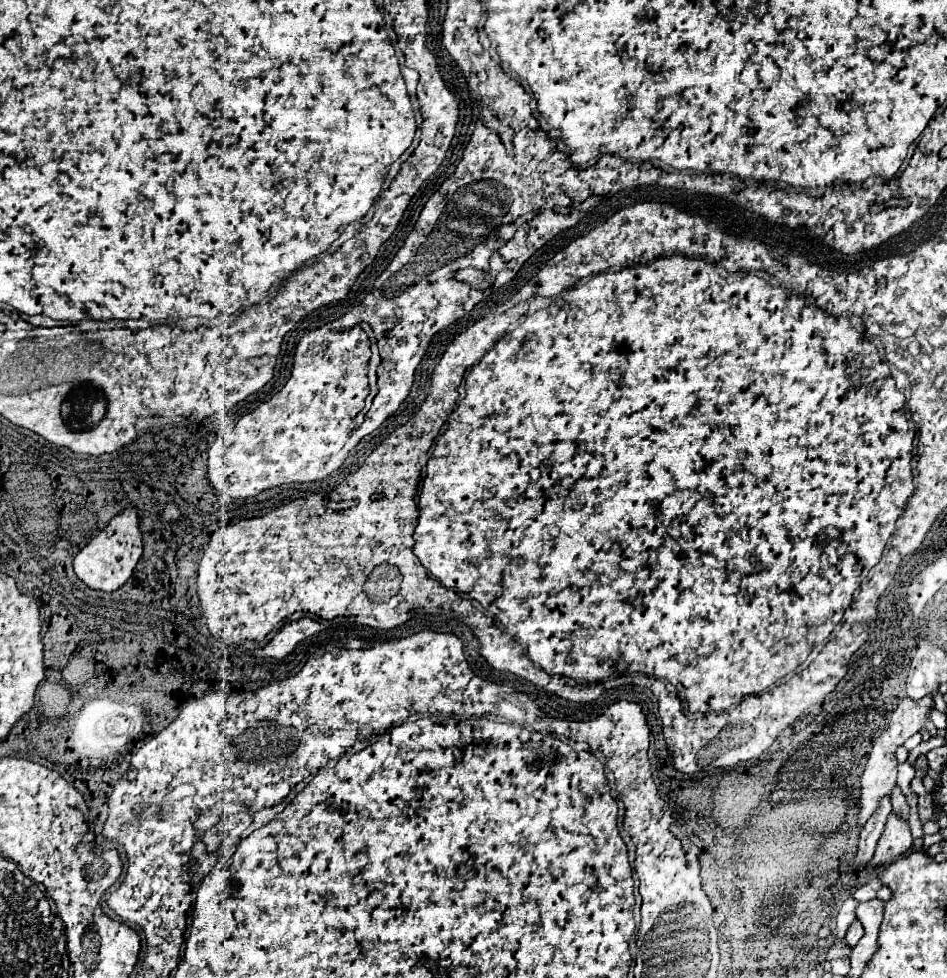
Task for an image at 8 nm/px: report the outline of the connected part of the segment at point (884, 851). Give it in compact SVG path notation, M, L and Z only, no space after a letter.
M890 813L886 829L876 845L876 851L874 851L870 865L880 867L886 863L892 863L900 855L904 855L910 847L912 847L912 835L910 835L908 823L900 821L900 817L896 813Z

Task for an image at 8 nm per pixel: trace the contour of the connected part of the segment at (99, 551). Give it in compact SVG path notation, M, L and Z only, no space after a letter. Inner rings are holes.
M134 505L124 507L116 517L110 519L104 531L100 531L76 557L74 557L74 573L80 581L84 581L92 589L100 591L116 591L122 587L132 575L138 559L142 555L142 529L140 515Z

